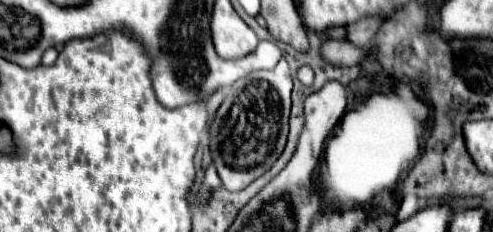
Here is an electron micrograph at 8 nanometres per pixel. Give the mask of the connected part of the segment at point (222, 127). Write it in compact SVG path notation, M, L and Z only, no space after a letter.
M285 60L273 70L257 70L237 80L211 124L211 156L227 190L243 190L265 174L285 148L291 110L291 72Z

